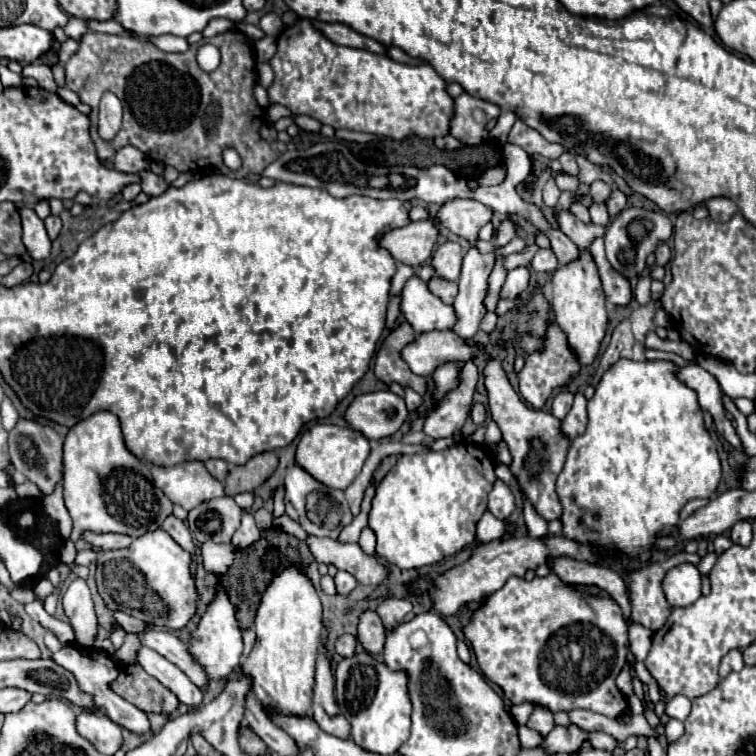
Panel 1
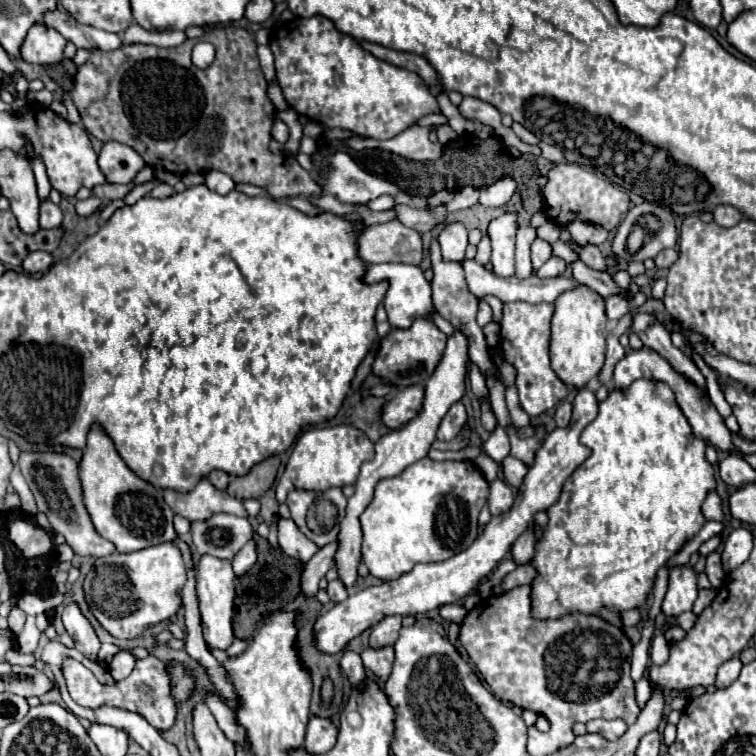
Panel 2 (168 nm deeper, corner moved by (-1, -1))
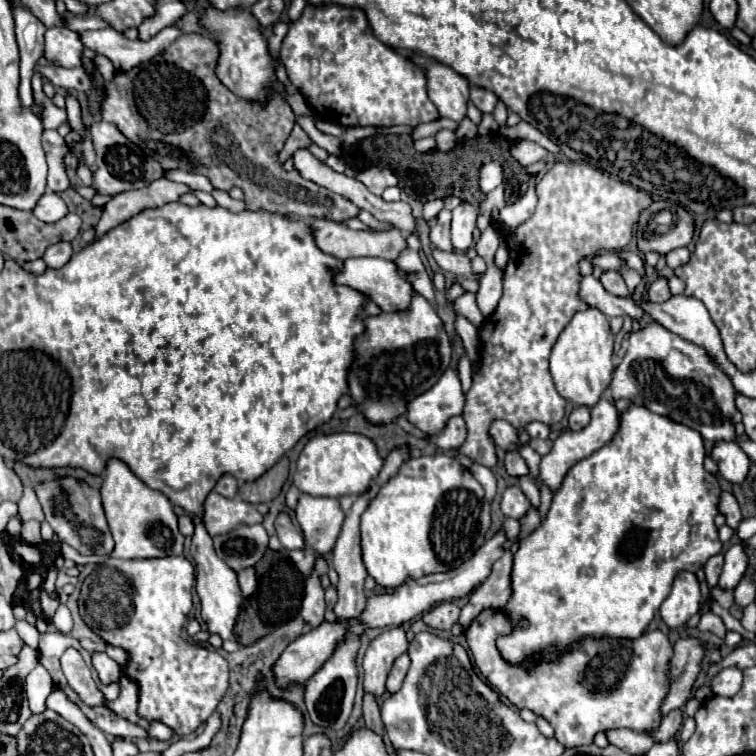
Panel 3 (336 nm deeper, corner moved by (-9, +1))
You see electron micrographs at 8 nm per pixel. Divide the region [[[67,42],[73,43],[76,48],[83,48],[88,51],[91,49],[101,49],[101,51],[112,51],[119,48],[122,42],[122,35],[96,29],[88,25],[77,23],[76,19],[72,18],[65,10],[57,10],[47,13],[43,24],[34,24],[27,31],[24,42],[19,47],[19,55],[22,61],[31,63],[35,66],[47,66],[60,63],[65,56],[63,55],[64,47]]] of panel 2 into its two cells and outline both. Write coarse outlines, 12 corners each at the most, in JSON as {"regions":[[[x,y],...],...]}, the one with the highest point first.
{"regions":[[[65,10],[43,25],[76,48],[112,51],[122,35],[81,25]],[[38,23],[27,31],[19,55],[28,64],[65,58],[66,39]]]}

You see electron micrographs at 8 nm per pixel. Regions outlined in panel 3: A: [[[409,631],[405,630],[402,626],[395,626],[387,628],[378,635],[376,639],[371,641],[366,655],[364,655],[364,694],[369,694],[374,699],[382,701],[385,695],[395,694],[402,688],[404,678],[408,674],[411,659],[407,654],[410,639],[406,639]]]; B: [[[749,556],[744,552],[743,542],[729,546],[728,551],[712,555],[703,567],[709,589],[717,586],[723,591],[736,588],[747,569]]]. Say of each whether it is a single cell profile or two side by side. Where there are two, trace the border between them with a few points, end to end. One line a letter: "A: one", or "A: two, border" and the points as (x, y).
A: two, border (406, 653), (404, 652), (391, 665), (385, 681), (387, 694)
B: two, border (723, 552), (723, 564), (719, 572), (717, 585)

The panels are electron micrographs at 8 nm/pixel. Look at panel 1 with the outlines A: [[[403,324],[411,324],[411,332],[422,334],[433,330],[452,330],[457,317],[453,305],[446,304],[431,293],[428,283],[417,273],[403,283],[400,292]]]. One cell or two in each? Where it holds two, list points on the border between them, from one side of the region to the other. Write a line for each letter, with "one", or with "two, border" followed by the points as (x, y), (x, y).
A: one

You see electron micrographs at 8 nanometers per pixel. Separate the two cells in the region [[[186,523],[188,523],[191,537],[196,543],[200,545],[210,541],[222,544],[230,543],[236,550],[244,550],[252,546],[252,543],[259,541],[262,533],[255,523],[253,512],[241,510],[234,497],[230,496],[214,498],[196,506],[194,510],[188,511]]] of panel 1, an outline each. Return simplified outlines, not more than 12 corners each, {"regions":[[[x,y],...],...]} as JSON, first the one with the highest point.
{"regions":[[[234,497],[188,511],[191,537],[200,545],[229,544],[244,511]],[[244,512],[230,544],[247,549],[259,541],[262,531],[253,512]]]}

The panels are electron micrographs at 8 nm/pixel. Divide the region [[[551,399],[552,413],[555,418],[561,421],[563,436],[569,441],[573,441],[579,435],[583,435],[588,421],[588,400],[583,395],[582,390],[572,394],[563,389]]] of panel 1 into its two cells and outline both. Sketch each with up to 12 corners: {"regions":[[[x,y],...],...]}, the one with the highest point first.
{"regions":[[[563,389],[551,399],[553,416],[563,421],[574,394]],[[582,390],[563,421],[561,431],[569,441],[584,434],[588,400]]]}

